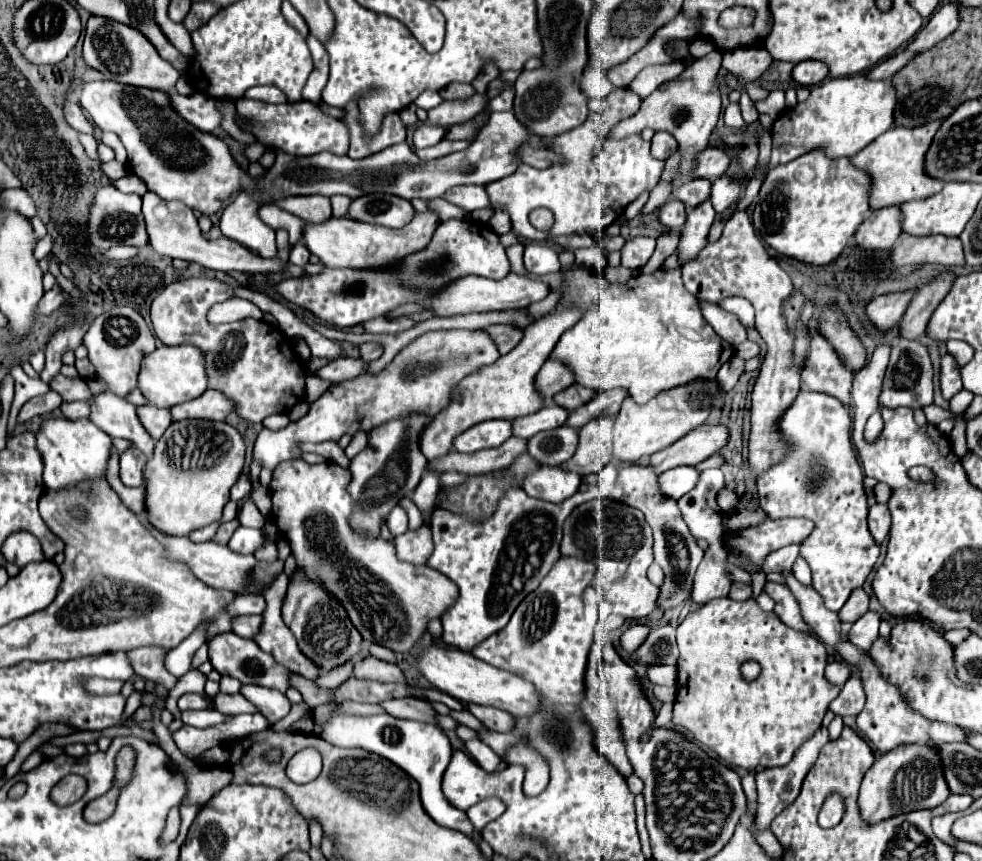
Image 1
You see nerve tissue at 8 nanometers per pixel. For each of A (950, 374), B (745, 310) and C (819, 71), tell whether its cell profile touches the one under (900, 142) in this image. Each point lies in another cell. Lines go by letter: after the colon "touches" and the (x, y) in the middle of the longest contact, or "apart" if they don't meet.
A: apart
B: apart
C: apart

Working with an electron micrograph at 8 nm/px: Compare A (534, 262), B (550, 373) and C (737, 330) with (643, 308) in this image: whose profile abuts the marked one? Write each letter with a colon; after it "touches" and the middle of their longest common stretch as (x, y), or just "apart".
A: touches (550, 272)
B: touches (567, 364)
C: touches (713, 328)

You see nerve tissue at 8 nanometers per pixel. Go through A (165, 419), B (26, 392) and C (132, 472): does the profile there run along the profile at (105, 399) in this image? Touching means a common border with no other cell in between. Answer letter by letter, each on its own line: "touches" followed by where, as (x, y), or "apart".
A: touches (144, 426)
B: apart
C: touches (141, 451)

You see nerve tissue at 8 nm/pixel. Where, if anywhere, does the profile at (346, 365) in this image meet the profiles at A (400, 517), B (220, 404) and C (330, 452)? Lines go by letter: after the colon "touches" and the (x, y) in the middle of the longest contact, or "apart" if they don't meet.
A: apart
B: apart
C: apart

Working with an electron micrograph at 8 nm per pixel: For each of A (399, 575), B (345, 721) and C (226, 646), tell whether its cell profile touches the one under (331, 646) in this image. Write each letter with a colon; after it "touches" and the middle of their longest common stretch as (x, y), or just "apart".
A: touches (335, 600)
B: apart
C: apart

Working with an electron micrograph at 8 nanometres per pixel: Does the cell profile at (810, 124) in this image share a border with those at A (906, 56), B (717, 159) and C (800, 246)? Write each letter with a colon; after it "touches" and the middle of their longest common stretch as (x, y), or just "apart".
A: touches (877, 79)
B: apart
C: touches (808, 152)

